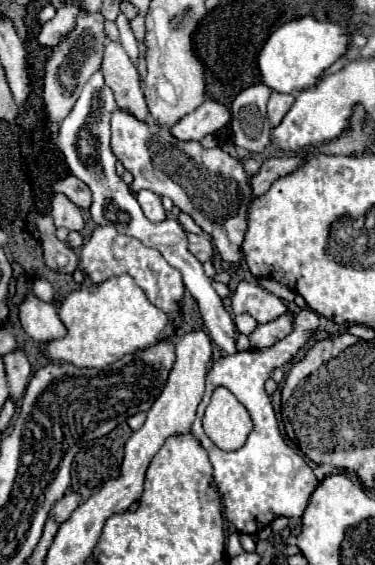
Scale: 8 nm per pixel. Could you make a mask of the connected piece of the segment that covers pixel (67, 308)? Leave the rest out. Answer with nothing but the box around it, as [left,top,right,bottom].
[40,275,168,367]

